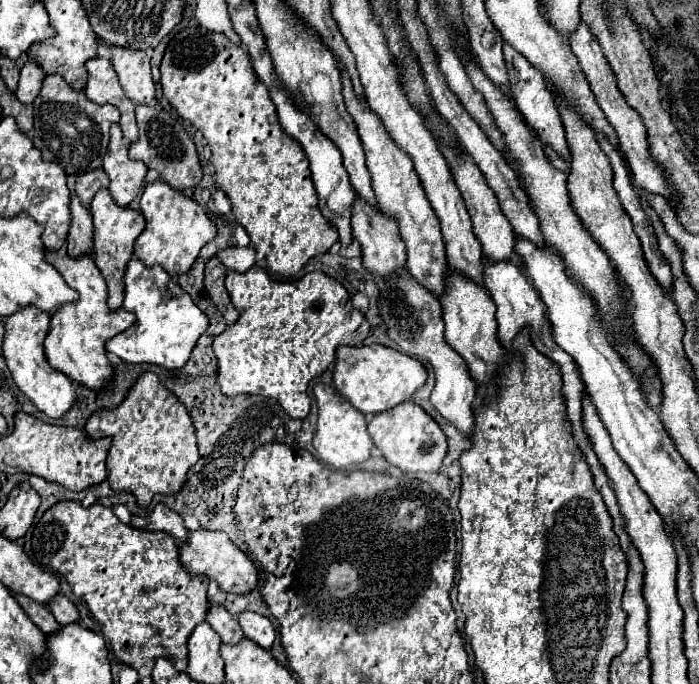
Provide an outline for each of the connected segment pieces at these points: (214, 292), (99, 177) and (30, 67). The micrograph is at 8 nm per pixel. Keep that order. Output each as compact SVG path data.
M210 258L208 264L206 264L206 270L204 270L204 286L206 286L214 306L222 312L226 324L230 326L238 320L238 310L232 306L230 296L224 288L226 274L228 274L228 270L224 268L224 264L218 258Z
M90 170L90 172L86 172L86 174L80 174L78 178L76 178L76 194L80 196L80 200L82 200L82 204L86 206L86 208L90 208L90 200L94 198L94 194L100 190L100 188L104 188L104 186L108 186L108 174L104 172L104 170Z
M26 62L20 70L20 80L18 80L18 88L16 88L16 98L24 104L30 104L38 92L40 92L40 84L44 80L44 72L36 62Z

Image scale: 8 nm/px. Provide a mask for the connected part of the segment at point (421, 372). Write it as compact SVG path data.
M382 344L370 346L342 346L336 350L336 364L332 372L336 390L362 414L378 414L410 400L410 396L426 382L426 368L412 356Z

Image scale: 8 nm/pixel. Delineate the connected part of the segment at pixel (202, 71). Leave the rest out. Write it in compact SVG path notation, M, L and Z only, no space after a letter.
M200 26L182 28L166 46L160 74L164 98L176 108L180 118L192 122L204 134L216 168L214 180L226 192L236 222L248 232L254 250L268 262L272 272L284 278L296 276L312 256L324 254L334 242L338 242L338 232L316 206L318 196L310 176L308 158L302 146L282 130L276 106L270 100L266 86L254 74L250 56L244 48L232 44L224 34L208 32Z

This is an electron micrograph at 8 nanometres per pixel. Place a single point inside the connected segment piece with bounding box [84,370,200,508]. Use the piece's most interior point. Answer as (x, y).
(153, 443)

